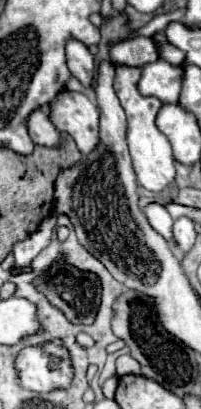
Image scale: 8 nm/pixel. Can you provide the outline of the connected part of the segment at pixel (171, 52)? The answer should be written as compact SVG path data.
M157 32L157 34L153 36L153 42L157 44L159 56L161 56L163 60L167 60L167 62L171 62L171 64L173 64L173 58L185 58L185 54L183 54L181 50L177 50L175 46L171 46L171 44L165 40L163 32Z

